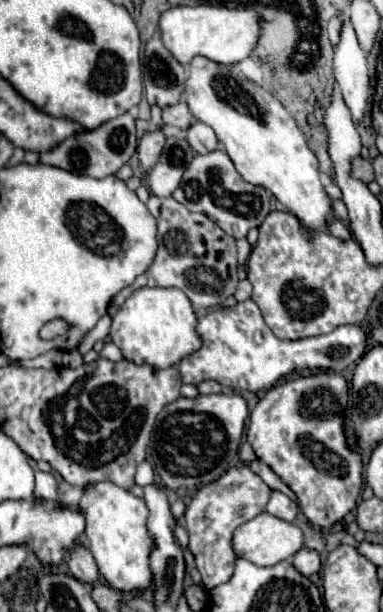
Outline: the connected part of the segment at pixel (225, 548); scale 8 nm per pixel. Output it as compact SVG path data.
M234 466L230 468L222 478L202 486L192 502L186 508L184 520L186 530L190 536L190 550L194 552L196 566L202 574L204 588L210 590L222 582L226 582L234 572L234 548L232 548L232 536L238 526L252 520L260 512L264 512L264 506L268 502L270 488L262 482L260 476L256 476L250 466Z

